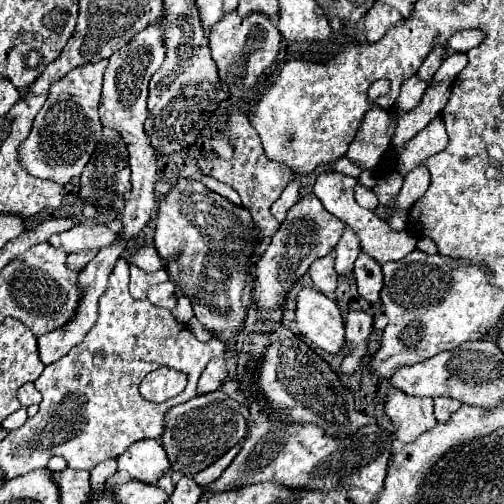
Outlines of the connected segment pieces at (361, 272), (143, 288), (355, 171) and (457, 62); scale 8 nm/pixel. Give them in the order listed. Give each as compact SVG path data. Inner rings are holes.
M360 254L354 264L354 278L358 284L358 292L364 300L368 300L368 294L380 294L384 282L382 282L382 266L376 264L366 254Z
M130 264L130 294L134 298L138 298L138 300L146 300L148 290L154 284L160 284L160 282L166 282L166 280L170 280L166 270L158 270L158 272L146 274L144 270L138 270L138 266Z
M342 156L342 158L338 158L334 164L330 164L330 168L332 170L338 170L338 172L344 172L344 174L350 174L350 176L360 176L360 172L362 172L362 168L360 166L356 166L350 158L346 158L346 156Z
M452 54L452 56L448 56L448 58L442 62L442 66L440 66L438 74L432 78L432 82L430 82L430 84L438 84L438 82L452 82L452 80L460 74L460 70L462 70L466 64L468 64L466 54Z

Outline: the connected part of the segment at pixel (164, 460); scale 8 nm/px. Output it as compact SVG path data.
M155 439L136 442L136 446L117 458L117 464L118 471L127 472L133 479L142 480L146 484L156 484L160 476L170 472L166 450Z

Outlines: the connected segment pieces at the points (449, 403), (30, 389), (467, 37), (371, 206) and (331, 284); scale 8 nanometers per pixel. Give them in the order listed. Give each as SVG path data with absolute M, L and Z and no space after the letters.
M436 398L434 400L434 414L438 422L448 422L448 418L454 414L454 410L460 408L460 402L452 398Z
M26 382L24 386L18 388L18 400L24 408L32 406L32 404L40 404L42 402L42 396L38 390L34 390L34 384L32 382Z
M462 30L462 32L456 32L454 36L451 36L447 45L457 52L467 53L474 46L478 46L482 42L482 38L484 36L480 30Z
M356 186L356 202L362 206L362 208L368 208L368 210L376 210L378 206L378 200L376 200L376 194L370 192L370 190L364 190L364 186Z
M330 254L324 258L316 258L310 266L310 278L320 292L332 294L336 290L336 280L338 280L338 274L334 270L334 258Z

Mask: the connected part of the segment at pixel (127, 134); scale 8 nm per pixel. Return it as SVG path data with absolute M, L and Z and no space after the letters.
M162 22L148 24L144 30L140 30L126 46L122 46L118 52L114 52L108 60L108 68L104 74L104 90L100 100L100 120L106 128L112 128L120 132L128 146L130 154L130 170L132 170L132 194L130 200L124 206L124 238L138 236L146 222L150 220L152 212L156 212L156 152L152 150L146 134L144 134L144 120L148 116L146 112L146 96L148 96L148 82L152 74L162 66L166 58L166 44L164 44L164 30Z

